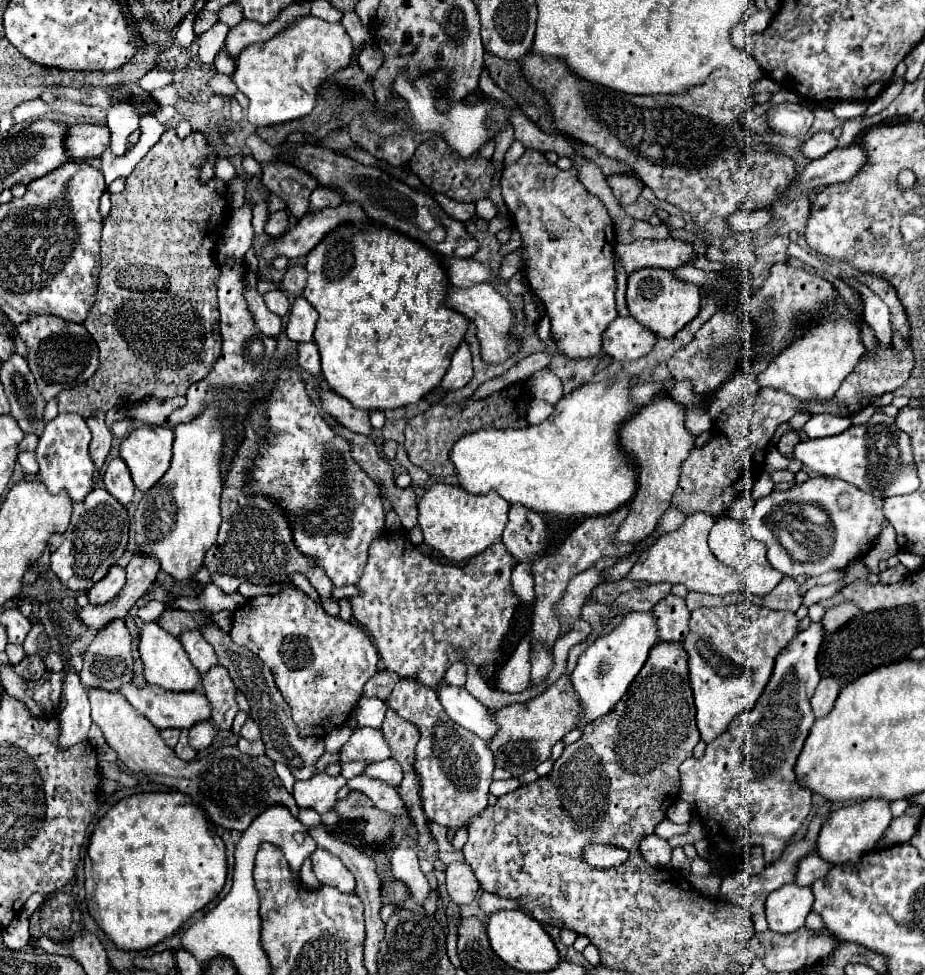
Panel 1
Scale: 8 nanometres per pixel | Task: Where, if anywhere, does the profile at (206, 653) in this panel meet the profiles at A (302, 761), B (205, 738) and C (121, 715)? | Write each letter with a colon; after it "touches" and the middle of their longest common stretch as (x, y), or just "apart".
A: touches (209, 645)
B: apart
C: apart

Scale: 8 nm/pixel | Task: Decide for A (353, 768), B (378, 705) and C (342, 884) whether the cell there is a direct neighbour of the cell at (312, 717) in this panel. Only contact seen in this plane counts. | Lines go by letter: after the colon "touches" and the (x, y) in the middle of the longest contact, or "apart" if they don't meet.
A: apart
B: touches (355, 705)
C: apart

